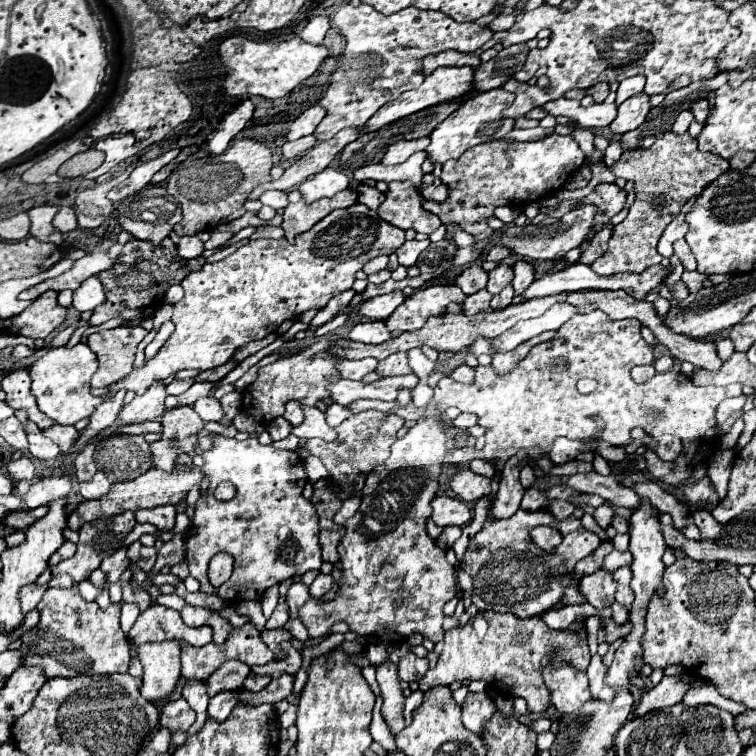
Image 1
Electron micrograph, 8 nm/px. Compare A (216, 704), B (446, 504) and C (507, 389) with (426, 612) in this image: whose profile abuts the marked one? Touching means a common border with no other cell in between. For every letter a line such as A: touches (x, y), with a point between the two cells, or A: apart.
A: apart
B: touches (430, 505)
C: touches (437, 407)

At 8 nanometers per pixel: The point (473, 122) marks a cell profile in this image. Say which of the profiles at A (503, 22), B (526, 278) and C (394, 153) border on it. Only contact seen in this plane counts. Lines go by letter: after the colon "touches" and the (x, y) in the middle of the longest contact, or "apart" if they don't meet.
A: apart
B: apart
C: touches (428, 144)

